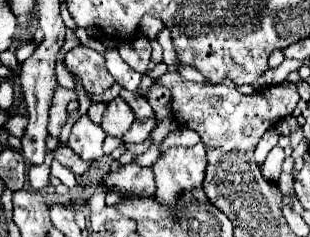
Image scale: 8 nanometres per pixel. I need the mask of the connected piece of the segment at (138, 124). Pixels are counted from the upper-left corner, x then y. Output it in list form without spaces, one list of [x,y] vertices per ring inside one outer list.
[[[151,116],[149,120],[135,120],[133,122],[133,126],[129,128],[129,132],[123,136],[123,142],[143,142],[147,136],[149,136],[149,132],[153,130],[153,126],[157,124],[157,120]]]

